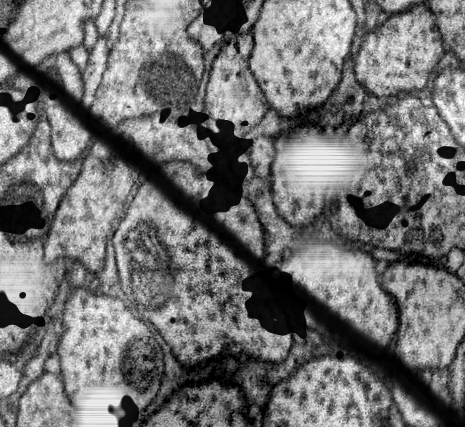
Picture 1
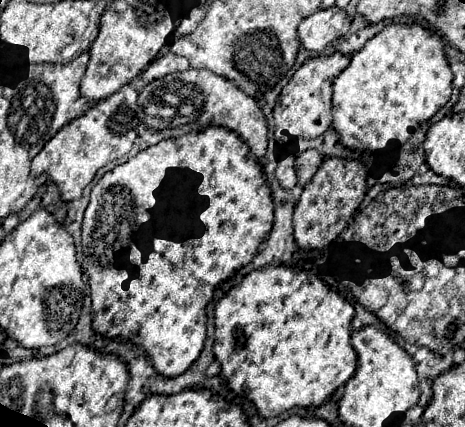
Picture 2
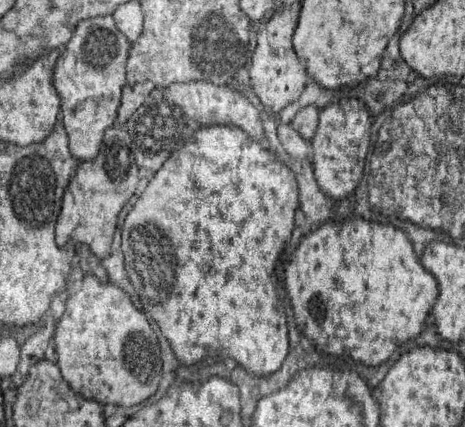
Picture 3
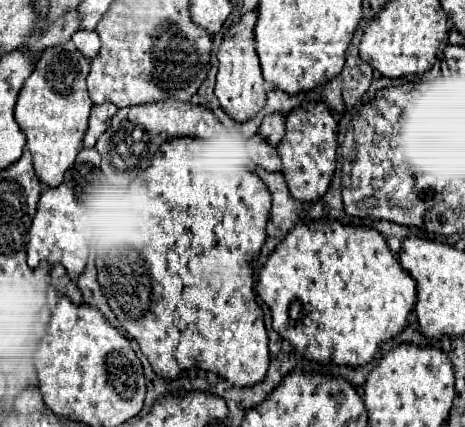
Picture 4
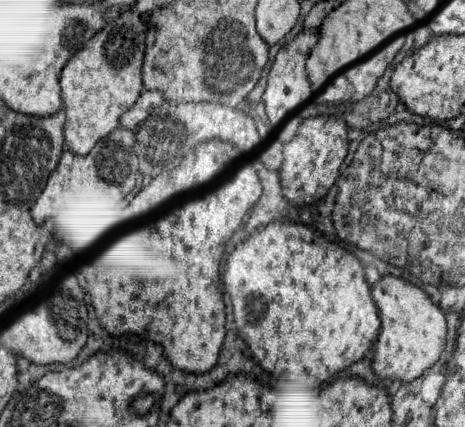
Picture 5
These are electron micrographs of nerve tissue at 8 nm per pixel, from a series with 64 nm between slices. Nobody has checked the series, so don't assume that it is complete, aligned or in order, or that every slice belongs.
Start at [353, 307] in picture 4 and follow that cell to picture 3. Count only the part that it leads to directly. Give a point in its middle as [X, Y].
[358, 291]

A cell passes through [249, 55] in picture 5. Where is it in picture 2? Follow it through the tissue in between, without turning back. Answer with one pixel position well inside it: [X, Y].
[248, 35]

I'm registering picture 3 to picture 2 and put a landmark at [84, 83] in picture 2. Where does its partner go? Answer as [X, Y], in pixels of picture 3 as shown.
[70, 145]

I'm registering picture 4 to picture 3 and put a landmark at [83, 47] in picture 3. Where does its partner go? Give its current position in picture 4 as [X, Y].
[46, 73]

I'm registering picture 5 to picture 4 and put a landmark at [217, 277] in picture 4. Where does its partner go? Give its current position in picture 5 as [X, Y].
[187, 253]

